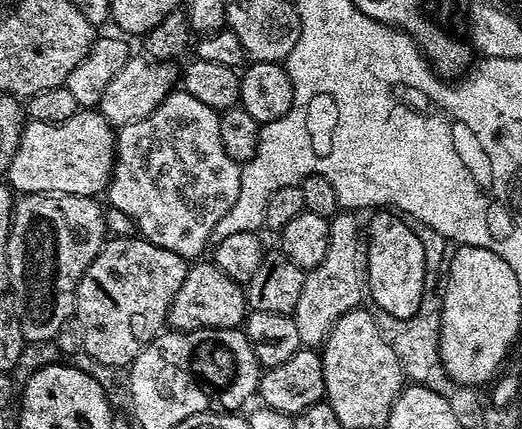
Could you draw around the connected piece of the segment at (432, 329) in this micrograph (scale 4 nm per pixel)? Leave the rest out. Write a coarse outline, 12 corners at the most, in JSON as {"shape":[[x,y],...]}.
{"shape":[[425,290],[409,319],[381,314],[405,376],[448,397],[440,366],[441,296]]}

